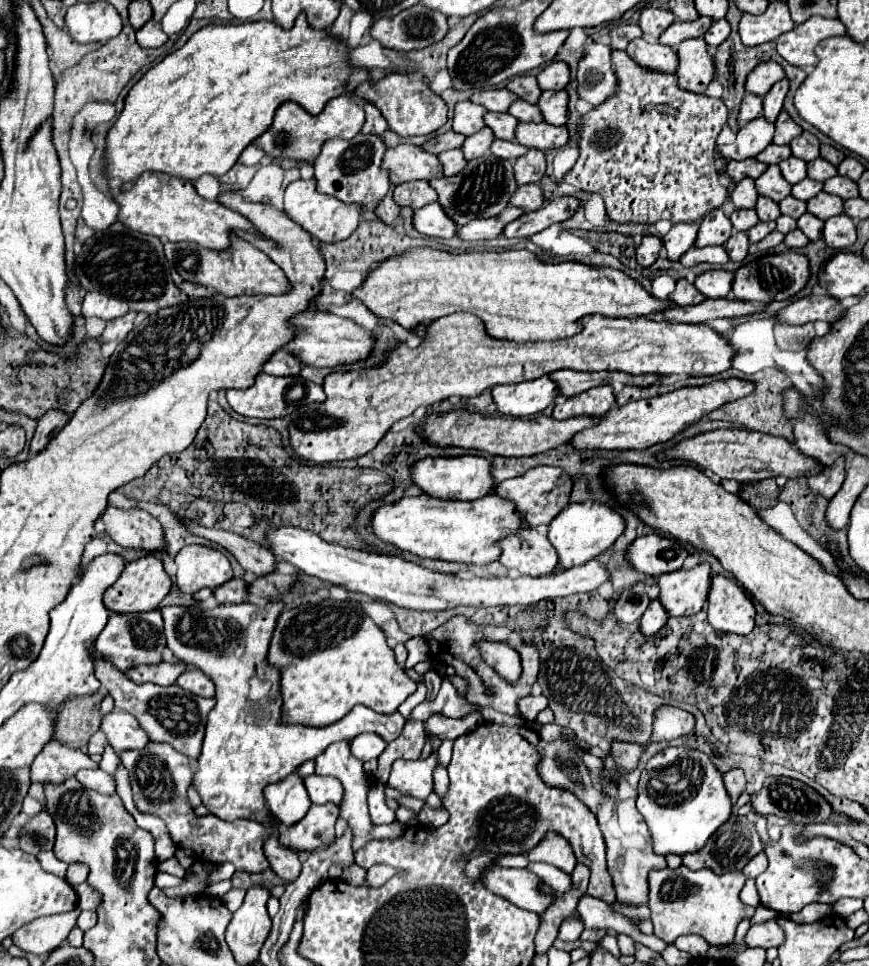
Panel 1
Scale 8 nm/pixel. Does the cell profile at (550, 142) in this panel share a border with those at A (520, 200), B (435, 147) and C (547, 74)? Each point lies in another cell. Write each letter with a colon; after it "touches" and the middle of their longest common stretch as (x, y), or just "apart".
A: apart
B: apart
C: apart

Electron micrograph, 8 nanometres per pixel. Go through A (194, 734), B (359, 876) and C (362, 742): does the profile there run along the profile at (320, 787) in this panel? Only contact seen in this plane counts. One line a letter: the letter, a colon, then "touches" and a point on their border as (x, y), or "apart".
A: apart
B: apart
C: apart

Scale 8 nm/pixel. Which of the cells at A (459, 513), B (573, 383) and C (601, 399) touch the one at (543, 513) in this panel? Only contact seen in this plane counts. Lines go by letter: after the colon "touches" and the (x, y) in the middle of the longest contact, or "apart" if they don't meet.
A: touches (513, 507)
B: apart
C: apart

